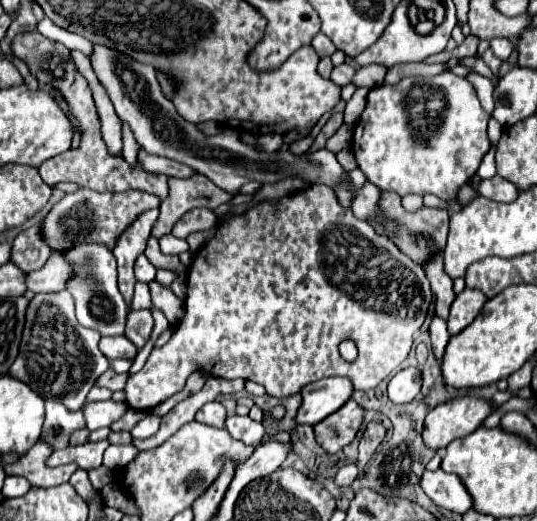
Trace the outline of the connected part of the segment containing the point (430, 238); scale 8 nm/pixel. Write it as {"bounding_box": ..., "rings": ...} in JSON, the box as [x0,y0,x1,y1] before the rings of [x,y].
{"bounding_box":[380,192,448,264],"rings":[[[382,192],[382,200],[380,200],[380,206],[384,210],[386,216],[398,220],[400,224],[404,224],[402,232],[392,238],[394,244],[406,254],[410,256],[414,262],[418,264],[424,264],[426,258],[436,252],[438,248],[444,248],[446,246],[446,234],[448,234],[448,212],[442,210],[442,208],[428,208],[428,206],[422,206],[420,210],[416,212],[408,212],[404,210],[402,202],[400,202],[400,196],[394,194],[394,192]]]}

